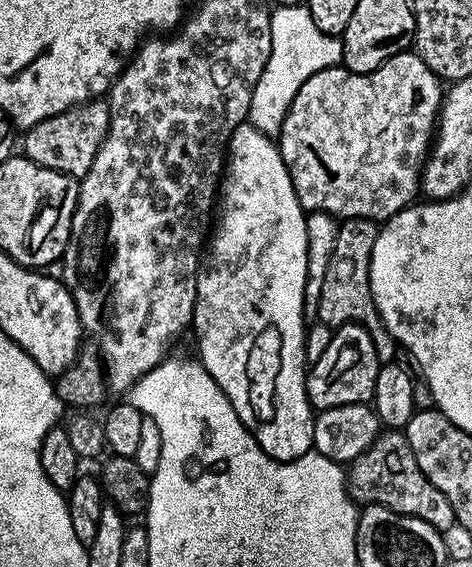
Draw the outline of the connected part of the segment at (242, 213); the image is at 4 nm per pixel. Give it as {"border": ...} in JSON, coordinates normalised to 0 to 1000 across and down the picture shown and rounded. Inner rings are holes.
{"border":[[[519,213],[506,217],[483,250],[479,286],[470,303],[470,321],[462,332],[462,384],[428,457],[428,469],[415,487],[415,536],[407,547],[405,582],[415,582],[415,605],[424,610],[419,637],[453,665],[453,672],[479,693],[487,714],[496,714],[496,728],[515,743],[521,758],[547,778],[559,797],[593,817],[612,817],[663,794],[665,778],[665,720],[653,707],[653,679],[648,674],[648,635],[644,631],[644,587],[648,557],[644,552],[644,511],[648,510],[648,374],[638,365],[623,340],[623,326],[614,319],[614,305],[593,275],[591,257],[570,238],[557,238],[544,224]]]}

